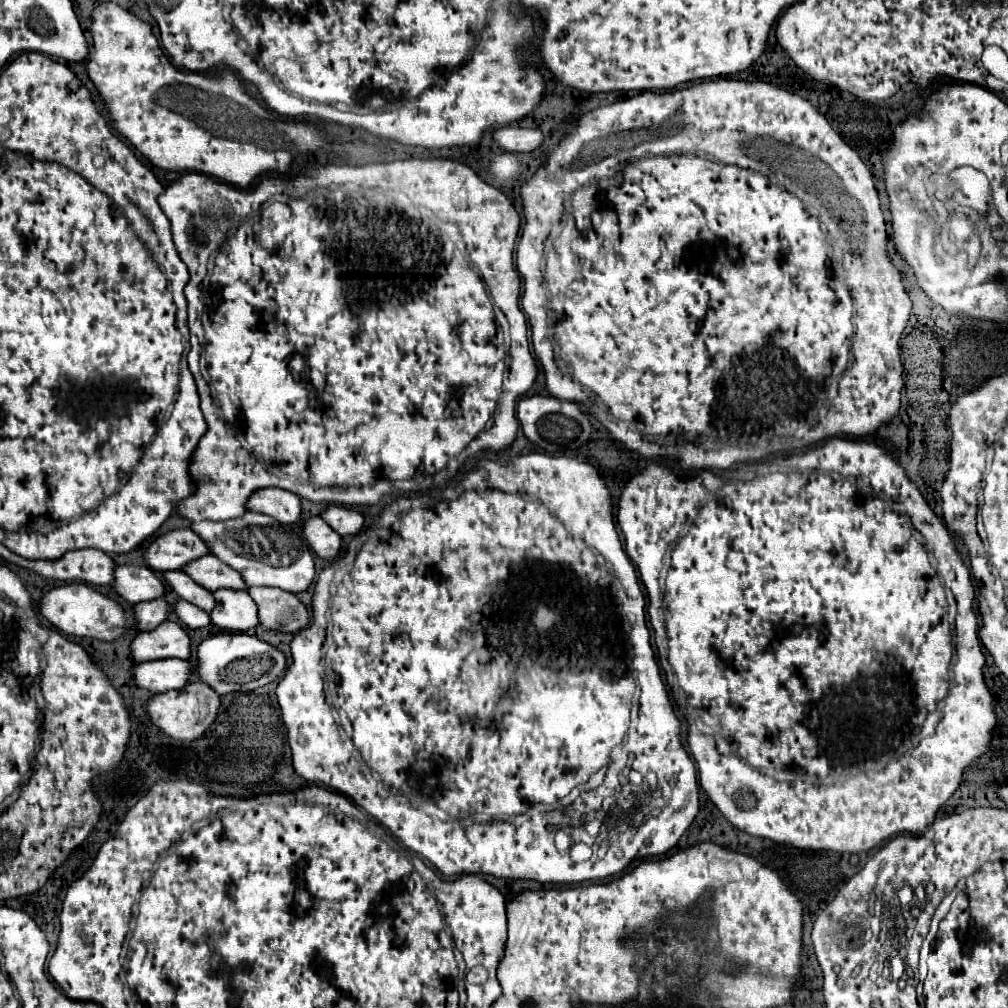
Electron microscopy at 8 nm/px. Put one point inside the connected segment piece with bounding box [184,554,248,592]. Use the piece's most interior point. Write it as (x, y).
(213, 574)

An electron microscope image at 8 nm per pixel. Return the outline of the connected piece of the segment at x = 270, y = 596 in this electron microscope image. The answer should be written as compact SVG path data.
M252 586L248 594L258 604L258 616L264 628L294 634L310 624L308 608L292 592L284 592L280 588Z

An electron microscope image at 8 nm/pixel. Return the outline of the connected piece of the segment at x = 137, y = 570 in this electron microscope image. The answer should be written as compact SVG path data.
M134 564L118 566L114 576L116 576L114 590L130 604L154 600L164 596L166 592L162 578L146 566L134 566Z

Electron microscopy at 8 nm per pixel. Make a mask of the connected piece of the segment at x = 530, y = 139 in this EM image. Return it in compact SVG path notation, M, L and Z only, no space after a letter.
M504 126L494 132L494 140L502 150L508 152L532 152L542 146L544 134L538 128L516 128Z

